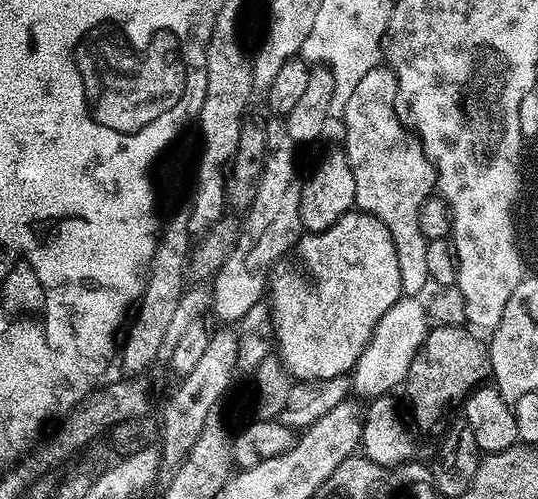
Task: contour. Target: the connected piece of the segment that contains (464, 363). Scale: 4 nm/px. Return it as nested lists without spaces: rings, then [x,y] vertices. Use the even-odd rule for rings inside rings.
[[[435,325],[428,330],[409,365],[405,380],[407,403],[411,406],[416,428],[433,426],[446,413],[447,407],[466,400],[476,387],[488,382],[491,373],[491,352],[488,344],[484,340],[482,343],[478,337],[480,338],[474,330],[466,326]]]

